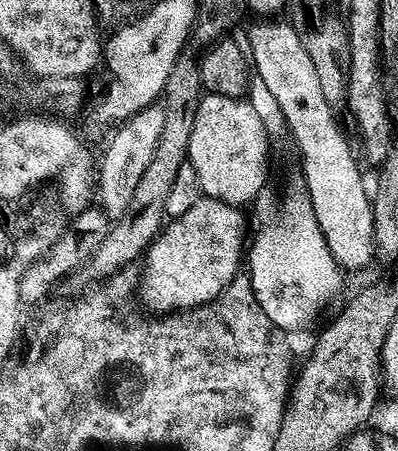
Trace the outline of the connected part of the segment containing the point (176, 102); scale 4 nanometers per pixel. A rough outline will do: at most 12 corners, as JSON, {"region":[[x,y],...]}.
{"region":[[194,61],[165,83],[161,138],[126,213],[91,254],[104,278],[162,231],[202,95]]}

